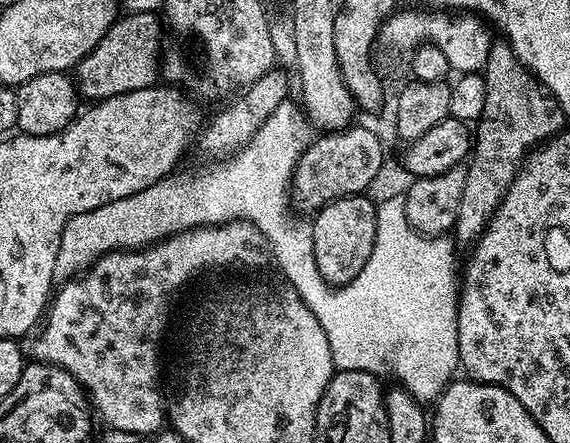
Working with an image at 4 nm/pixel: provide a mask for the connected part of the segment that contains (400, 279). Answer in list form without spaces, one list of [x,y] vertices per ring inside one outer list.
[[[288,98],[282,100],[277,106],[277,110],[273,110],[273,114],[265,123],[259,127],[257,134],[253,134],[251,141],[233,156],[220,159],[218,162],[207,162],[204,168],[199,168],[196,172],[183,172],[172,174],[158,180],[153,186],[149,186],[145,190],[141,190],[137,194],[133,194],[129,198],[121,198],[117,202],[109,202],[105,206],[97,206],[97,210],[89,210],[85,214],[77,214],[71,220],[68,220],[63,233],[61,234],[61,242],[57,250],[57,262],[55,263],[55,280],[62,282],[70,280],[71,277],[79,275],[80,272],[91,267],[96,259],[105,255],[106,252],[117,252],[120,250],[134,250],[137,248],[146,248],[150,245],[157,244],[167,237],[184,232],[190,228],[204,228],[207,224],[227,224],[230,220],[247,220],[251,224],[255,224],[261,231],[263,237],[266,238],[270,251],[273,253],[273,262],[275,260],[278,268],[283,271],[285,281],[298,294],[299,298],[305,302],[309,307],[310,312],[317,322],[320,323],[321,328],[325,331],[325,336],[329,341],[329,348],[331,357],[338,371],[348,372],[349,370],[361,370],[362,372],[374,372],[376,374],[384,374],[383,372],[390,372],[395,376],[396,380],[408,393],[410,393],[416,401],[422,404],[431,404],[442,395],[444,389],[456,377],[460,369],[460,342],[457,340],[457,308],[458,308],[458,281],[457,281],[457,264],[455,268],[455,248],[456,243],[452,237],[448,235],[441,236],[423,236],[416,231],[408,221],[408,216],[405,214],[404,195],[400,193],[387,197],[376,205],[375,209],[375,234],[373,242],[373,250],[369,254],[369,259],[365,262],[365,268],[361,270],[360,274],[350,280],[345,285],[329,285],[321,277],[320,271],[317,270],[316,258],[313,257],[313,238],[311,237],[311,220],[298,220],[297,217],[291,217],[287,213],[287,200],[289,204],[289,189],[291,187],[291,175],[295,172],[297,162],[301,158],[301,154],[305,149],[311,145],[313,139],[313,125],[310,120],[306,119],[304,113],[301,111],[298,103],[294,104],[294,99]]]

